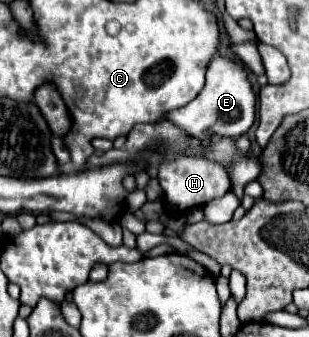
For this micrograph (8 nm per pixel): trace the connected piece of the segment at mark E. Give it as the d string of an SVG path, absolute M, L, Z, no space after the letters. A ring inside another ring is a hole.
M214 56L206 70L204 90L186 106L168 112L162 120L168 120L176 128L182 128L182 132L186 132L188 136L198 136L198 140L206 140L210 132L218 132L218 136L230 136L230 140L236 140L244 136L252 126L254 104L256 104L254 90L246 78L246 72L238 64L230 62L228 58Z

